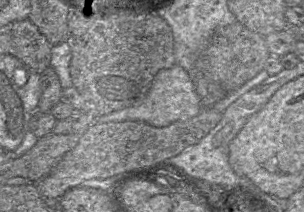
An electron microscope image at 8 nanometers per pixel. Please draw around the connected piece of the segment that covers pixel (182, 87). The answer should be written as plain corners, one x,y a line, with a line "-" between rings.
175,64
171,68
161,69
155,75
149,91
140,102
107,115
92,116
92,123
140,121
154,127
166,127
176,121
195,117
201,110
201,98
195,90
189,73

